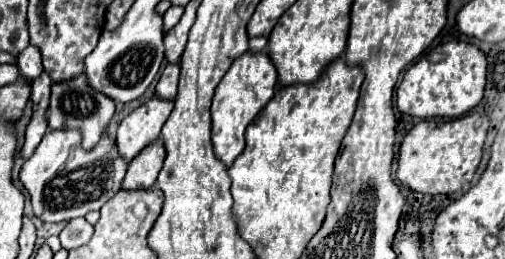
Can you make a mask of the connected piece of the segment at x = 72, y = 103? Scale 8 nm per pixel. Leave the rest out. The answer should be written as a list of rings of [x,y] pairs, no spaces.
[[[84,73],[72,81],[52,85],[52,97],[48,107],[48,127],[50,129],[78,129],[82,133],[82,147],[86,151],[98,145],[100,137],[106,135],[106,129],[116,113],[116,105],[110,97],[96,93],[88,83]]]

